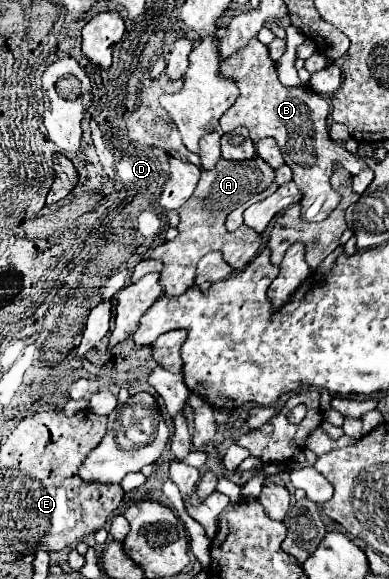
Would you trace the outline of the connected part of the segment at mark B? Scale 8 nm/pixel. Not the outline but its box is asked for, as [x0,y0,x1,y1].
[220,37,366,222]

